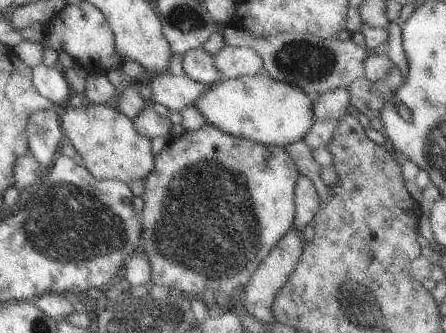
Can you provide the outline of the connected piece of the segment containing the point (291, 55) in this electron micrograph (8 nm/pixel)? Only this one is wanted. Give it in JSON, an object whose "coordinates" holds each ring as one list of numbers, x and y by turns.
{"coordinates":[[284,32,268,39,256,37,253,48,263,59,264,73,278,81,300,86,312,99,338,88,348,88,351,83,364,76,364,62,369,56,368,50,355,43,352,37,346,40,335,37,322,39,307,33]]}

